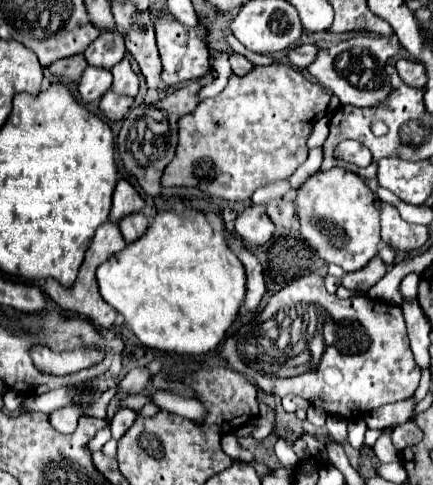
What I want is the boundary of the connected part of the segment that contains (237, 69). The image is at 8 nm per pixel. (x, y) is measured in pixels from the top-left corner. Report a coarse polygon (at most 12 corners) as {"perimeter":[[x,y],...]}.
{"perimeter":[[230,54],[232,72],[244,76],[254,68],[240,54]]}

